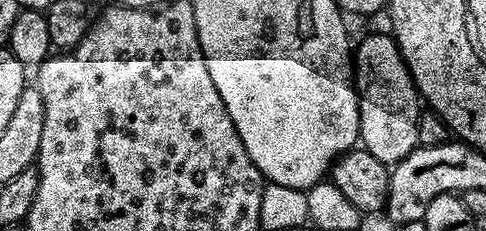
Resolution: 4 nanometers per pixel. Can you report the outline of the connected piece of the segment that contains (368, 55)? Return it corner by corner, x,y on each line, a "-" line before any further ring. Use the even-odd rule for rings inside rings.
391,35
368,36
354,48
354,87
356,90
358,114
360,115
359,143
371,156
378,158
385,166
394,166
418,147
418,126
422,111
422,97
416,91
410,70
400,56
400,48

